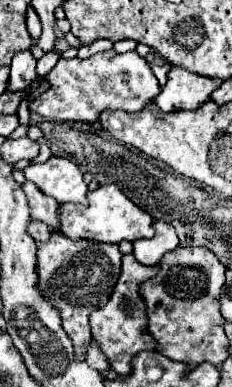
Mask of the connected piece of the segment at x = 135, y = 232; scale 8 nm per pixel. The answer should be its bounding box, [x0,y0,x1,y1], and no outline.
[61,184,153,244]

